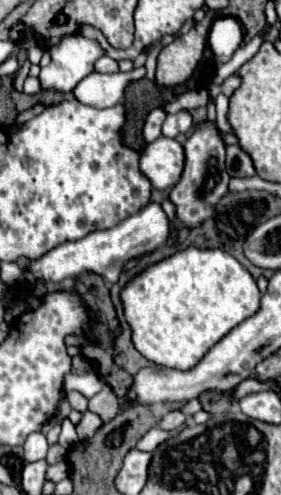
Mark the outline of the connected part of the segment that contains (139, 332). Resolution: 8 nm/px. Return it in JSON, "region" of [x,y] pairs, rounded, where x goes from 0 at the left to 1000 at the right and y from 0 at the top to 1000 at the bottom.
{"region":[[[669,499],[498,552],[470,564],[441,588],[441,636],[470,661],[470,689],[484,705],[541,733],[598,745],[669,749],[840,657],[897,640],[925,624],[925,588],[904,560],[804,507],[790,503],[698,503]]]}

